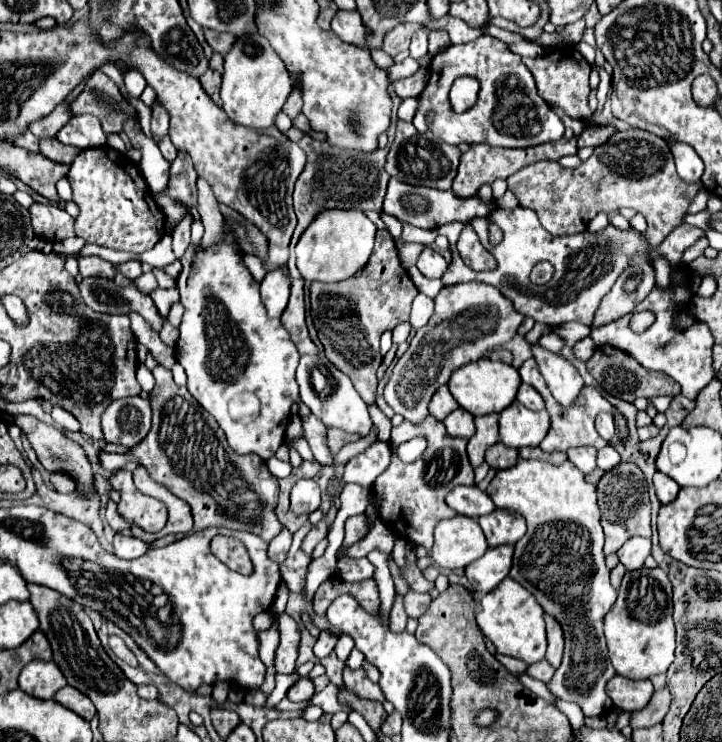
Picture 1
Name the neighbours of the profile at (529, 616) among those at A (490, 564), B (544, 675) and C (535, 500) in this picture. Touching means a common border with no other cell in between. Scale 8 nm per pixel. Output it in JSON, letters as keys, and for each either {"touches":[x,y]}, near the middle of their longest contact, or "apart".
{"A":{"touches":[494,588]},"B":{"touches":[537,661]},"C":{"touches":[529,592]}}

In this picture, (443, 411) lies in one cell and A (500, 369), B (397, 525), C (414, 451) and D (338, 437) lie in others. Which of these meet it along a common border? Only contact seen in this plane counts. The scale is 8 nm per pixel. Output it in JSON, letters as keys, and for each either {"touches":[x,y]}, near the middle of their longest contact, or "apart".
{"A":{"touches":[452,395]},"B":{"touches":[435,417]},"C":"apart","D":"apart"}

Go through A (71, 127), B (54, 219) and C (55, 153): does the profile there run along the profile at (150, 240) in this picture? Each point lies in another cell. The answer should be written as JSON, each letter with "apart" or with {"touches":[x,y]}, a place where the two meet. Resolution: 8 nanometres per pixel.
{"A":{"touches":[93,147]},"B":{"touches":[74,228]},"C":{"touches":[75,157]}}

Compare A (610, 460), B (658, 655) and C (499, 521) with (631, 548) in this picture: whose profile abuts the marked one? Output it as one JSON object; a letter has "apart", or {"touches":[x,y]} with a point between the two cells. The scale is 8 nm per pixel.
{"A":"apart","B":{"touches":[635,570]},"C":"apart"}

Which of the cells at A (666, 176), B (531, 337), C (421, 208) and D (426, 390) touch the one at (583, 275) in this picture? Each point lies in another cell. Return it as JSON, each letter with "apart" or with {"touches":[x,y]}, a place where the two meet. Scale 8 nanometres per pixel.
{"A":{"touches":[545,228]},"B":{"touches":[544,324]},"C":{"touches":[482,217]},"D":{"touches":[495,288]}}

